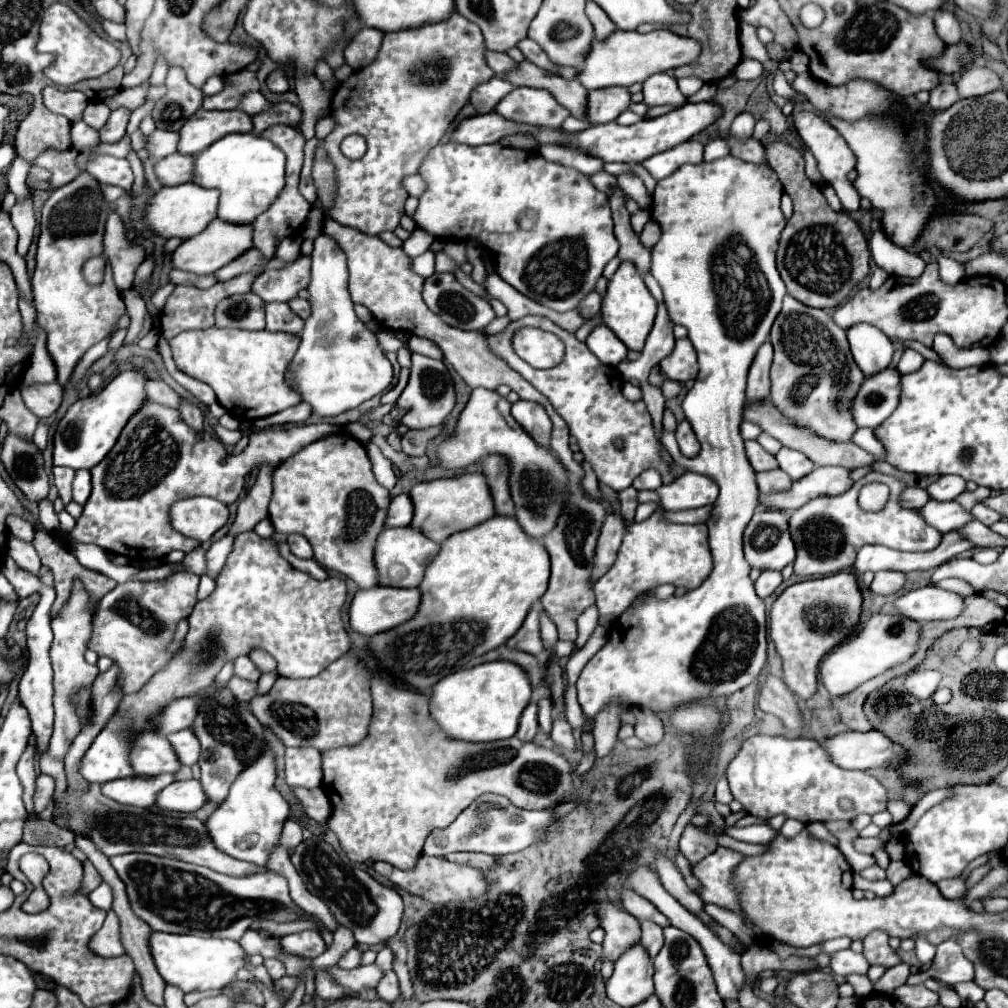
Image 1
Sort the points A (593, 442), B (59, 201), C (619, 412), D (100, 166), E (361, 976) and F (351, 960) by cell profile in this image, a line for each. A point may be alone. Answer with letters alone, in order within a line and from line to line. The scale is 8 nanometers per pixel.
A C
B
D
E
F

